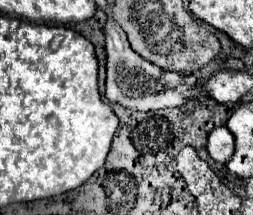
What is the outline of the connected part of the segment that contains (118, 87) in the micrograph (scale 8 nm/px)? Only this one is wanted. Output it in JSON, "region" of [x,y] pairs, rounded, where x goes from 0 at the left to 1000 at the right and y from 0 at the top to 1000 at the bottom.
{"region":[[[435,84],[411,121],[411,167],[419,167],[419,251],[427,251],[427,298],[419,298],[419,456],[506,493],[522,512],[632,512],[656,493],[719,493],[751,456],[775,447],[775,409],[751,400],[735,353],[711,353],[696,335],[648,335],[617,316],[609,298],[585,298],[569,270],[553,270],[506,205],[506,177],[490,140]]]}

